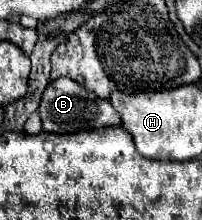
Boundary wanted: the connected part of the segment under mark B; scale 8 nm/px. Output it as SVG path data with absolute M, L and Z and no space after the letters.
M56 78L46 86L46 90L42 94L42 100L40 100L38 114L42 118L42 128L46 132L54 132L54 134L96 130L96 128L120 124L120 114L112 108L112 104L108 100L98 98L92 92L86 92L72 78Z

